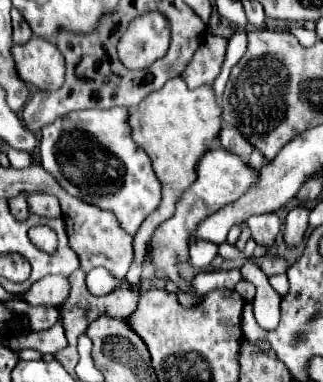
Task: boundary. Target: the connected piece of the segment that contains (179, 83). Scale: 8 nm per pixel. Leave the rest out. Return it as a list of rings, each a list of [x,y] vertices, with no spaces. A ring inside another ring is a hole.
[[[175,77],[167,81],[167,85],[159,91],[149,93],[137,109],[131,111],[129,115],[129,127],[133,131],[133,139],[139,147],[147,151],[147,155],[153,161],[153,169],[163,185],[163,201],[161,205],[141,223],[137,235],[133,237],[133,247],[135,247],[135,259],[127,271],[127,281],[131,285],[139,283],[145,255],[147,255],[147,243],[153,235],[153,231],[173,213],[175,201],[179,199],[181,189],[187,189],[191,181],[195,181],[195,165],[199,157],[207,151],[207,141],[215,139],[219,129],[221,129],[221,109],[217,105],[215,93],[211,87],[197,87],[189,89],[181,77]]]

